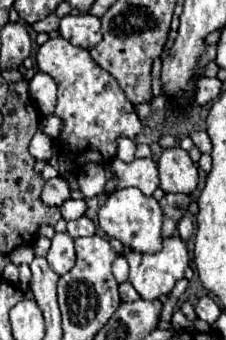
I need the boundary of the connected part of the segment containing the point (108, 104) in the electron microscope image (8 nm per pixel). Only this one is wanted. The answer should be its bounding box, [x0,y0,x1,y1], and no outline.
[36,36,142,172]

